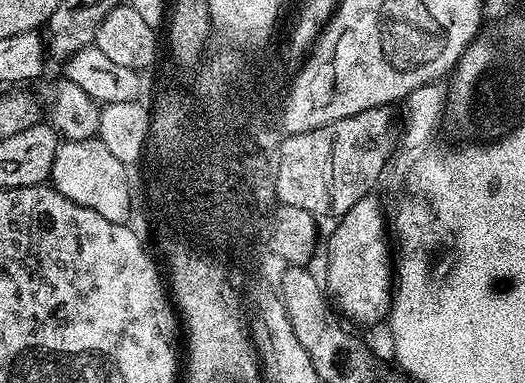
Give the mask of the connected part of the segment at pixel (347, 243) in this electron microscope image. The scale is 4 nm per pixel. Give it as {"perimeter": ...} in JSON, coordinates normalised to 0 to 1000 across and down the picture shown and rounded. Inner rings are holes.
{"perimeter":[[[691,512],[650,564],[623,632],[621,760],[644,804],[684,846],[714,846],[728,825],[731,833],[749,778],[749,695],[731,632],[733,580],[710,512]]]}

